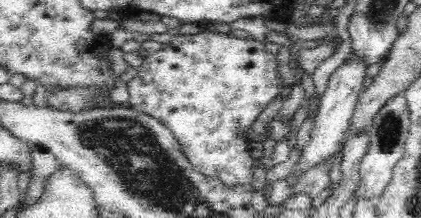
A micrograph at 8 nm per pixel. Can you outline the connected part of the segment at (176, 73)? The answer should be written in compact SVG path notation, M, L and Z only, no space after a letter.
M205 30L196 35L173 32L170 42L157 52L143 53L144 62L139 72L128 81L129 105L151 118L159 120L174 133L186 158L205 175L220 179L226 186L254 181L253 158L249 155L245 131L255 123L273 99L285 99L290 89L283 89L277 79L277 59L267 53L263 42L254 38L241 39L228 34Z

